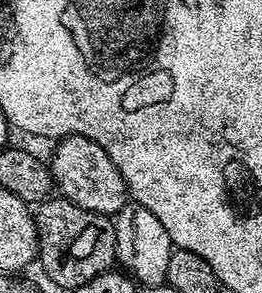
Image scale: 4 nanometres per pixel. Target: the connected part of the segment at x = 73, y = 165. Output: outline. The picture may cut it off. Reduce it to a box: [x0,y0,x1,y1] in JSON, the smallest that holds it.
[49,134,128,216]

